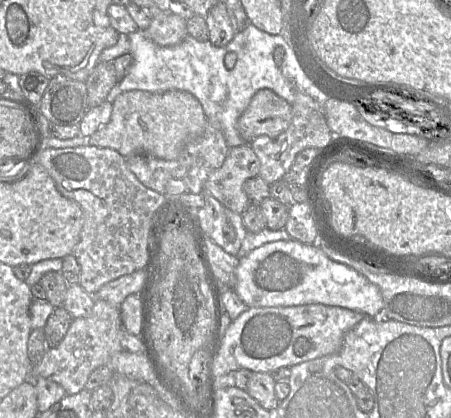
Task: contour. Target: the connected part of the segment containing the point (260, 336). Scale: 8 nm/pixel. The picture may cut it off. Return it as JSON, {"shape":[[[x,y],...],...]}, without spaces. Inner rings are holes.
{"shape":[[[323,304],[299,306],[255,307],[249,308],[232,320],[213,361],[215,378],[246,368],[252,372],[270,373],[280,367],[291,367],[306,361],[334,354],[340,350],[346,333],[366,317],[364,313]]]}

